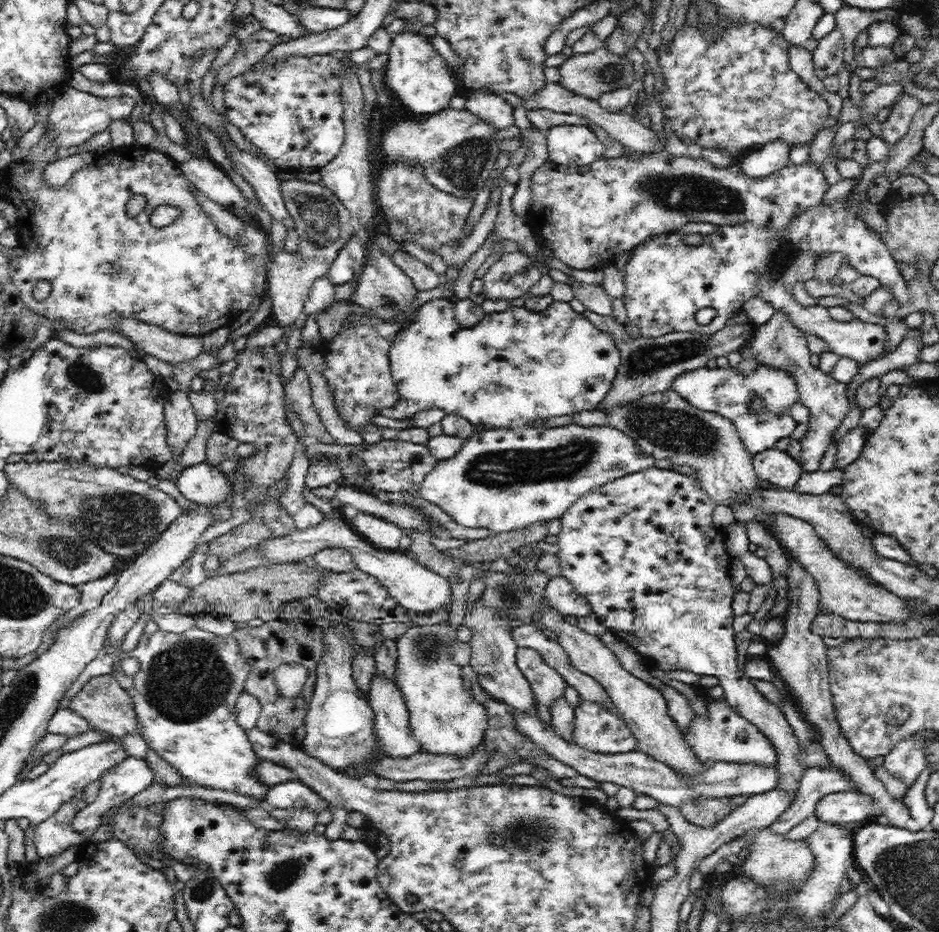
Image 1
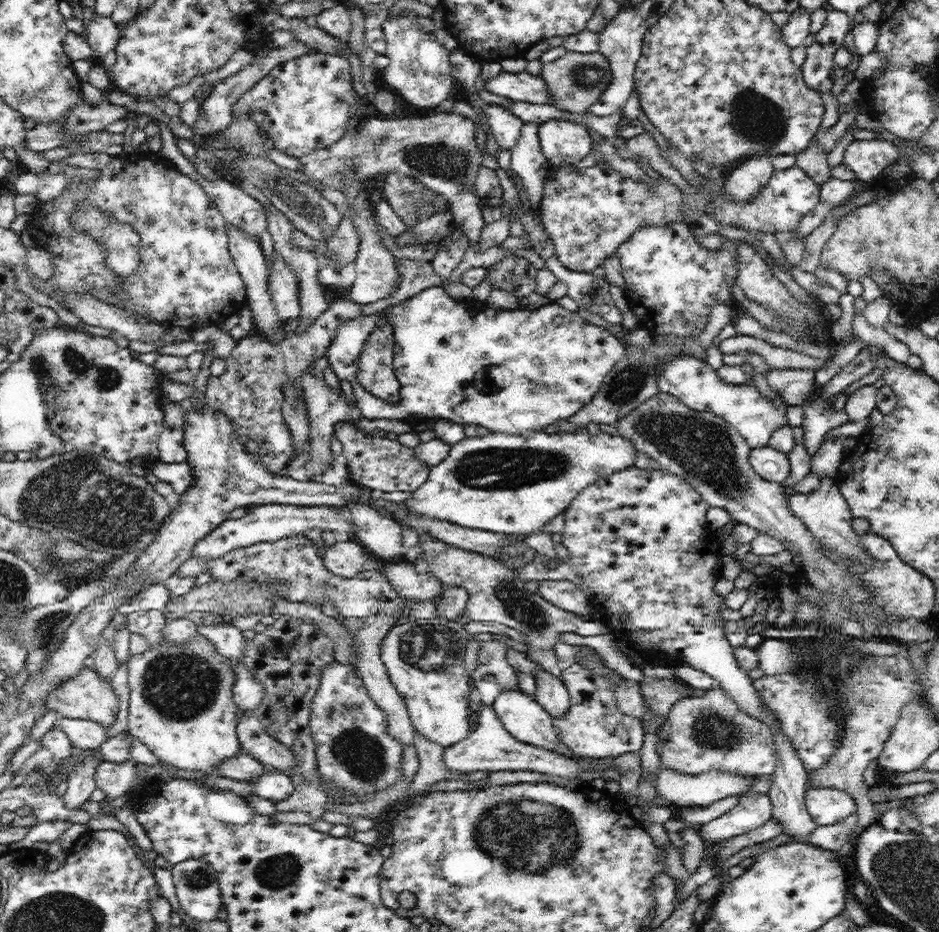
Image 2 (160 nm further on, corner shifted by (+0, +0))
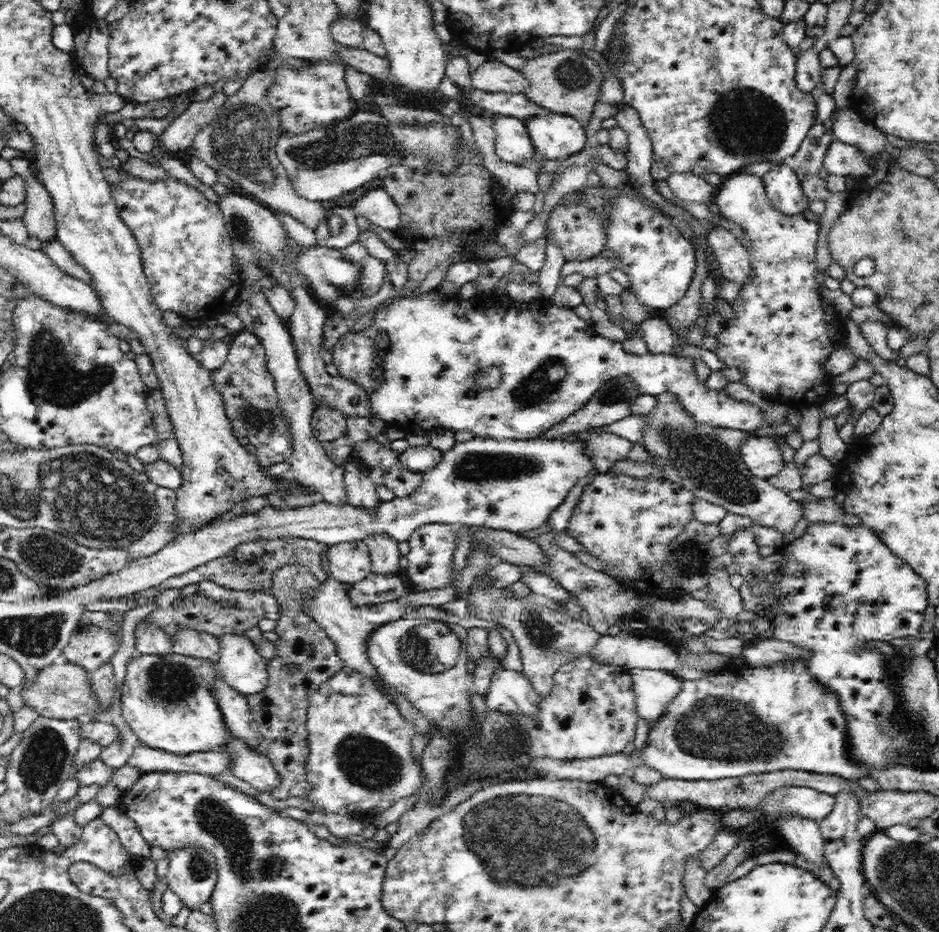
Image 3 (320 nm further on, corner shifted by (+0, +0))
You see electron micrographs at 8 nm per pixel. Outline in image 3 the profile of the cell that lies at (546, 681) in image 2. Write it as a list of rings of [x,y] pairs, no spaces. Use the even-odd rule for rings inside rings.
[[[495,562],[484,566],[482,572],[474,576],[465,596],[468,601],[467,616],[492,619],[514,636],[520,648],[524,675],[541,699],[546,700],[556,688],[554,675],[557,668],[587,654],[602,635],[591,625],[579,619],[571,619],[563,609],[558,609],[533,594],[517,596],[509,586],[498,586],[489,576],[493,565]]]

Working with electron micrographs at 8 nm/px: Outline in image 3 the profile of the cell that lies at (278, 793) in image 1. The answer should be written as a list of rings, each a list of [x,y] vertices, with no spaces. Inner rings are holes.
[[[245,746],[242,753],[239,755],[234,755],[234,768],[232,768],[233,775],[248,782],[256,792],[264,794],[264,792],[272,792],[275,788],[278,788],[278,785],[281,783],[280,774],[278,770],[274,767],[274,764],[266,755],[259,756],[252,751],[246,750]]]

